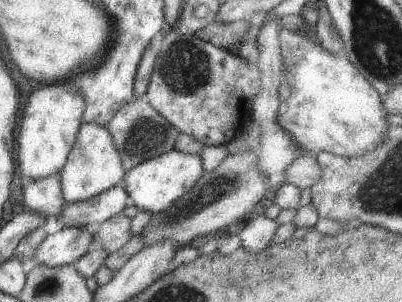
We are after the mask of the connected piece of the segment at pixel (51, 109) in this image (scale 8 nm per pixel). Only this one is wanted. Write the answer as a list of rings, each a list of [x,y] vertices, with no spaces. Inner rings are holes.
[[[68,83],[43,85],[29,94],[17,132],[17,166],[23,185],[61,170],[78,134],[82,113],[83,96],[73,92]]]

